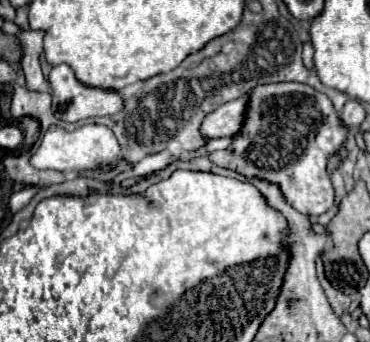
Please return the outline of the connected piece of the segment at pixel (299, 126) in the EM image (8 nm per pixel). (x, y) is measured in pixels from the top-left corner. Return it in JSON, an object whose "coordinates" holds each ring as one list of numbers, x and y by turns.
{"coordinates":[[304,83,258,85,248,93,242,127,232,137,232,145,210,153,208,159,246,179,256,177,278,185,288,205,304,215,318,217,334,205,334,189,326,165,346,145,346,139,348,127,324,93]]}

